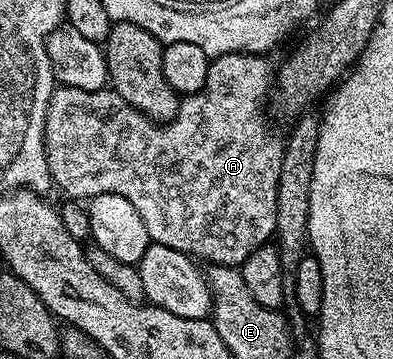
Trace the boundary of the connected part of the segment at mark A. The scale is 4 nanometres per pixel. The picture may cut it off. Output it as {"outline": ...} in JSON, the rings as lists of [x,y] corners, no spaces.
{"outline":[[[230,52],[224,56],[214,57],[208,66],[208,77],[205,78],[205,84],[196,93],[184,95],[179,101],[175,119],[163,123],[150,120],[136,108],[129,106],[129,102],[125,102],[125,98],[121,98],[121,94],[117,94],[110,87],[101,90],[56,87],[55,93],[49,98],[47,121],[43,131],[45,154],[52,185],[56,189],[60,188],[65,195],[76,196],[82,202],[101,194],[121,194],[126,201],[133,204],[134,209],[144,220],[145,229],[148,231],[148,238],[151,242],[169,246],[173,250],[181,250],[200,261],[207,260],[208,265],[224,264],[230,268],[239,268],[245,262],[245,258],[249,258],[249,254],[253,254],[253,250],[264,247],[274,237],[275,223],[277,222],[277,178],[281,178],[284,141],[282,139],[274,140],[267,133],[267,128],[263,125],[263,112],[259,109],[263,104],[263,99],[266,96],[268,99],[273,88],[273,66],[271,70],[271,64],[267,59],[266,55],[254,52]]]}

